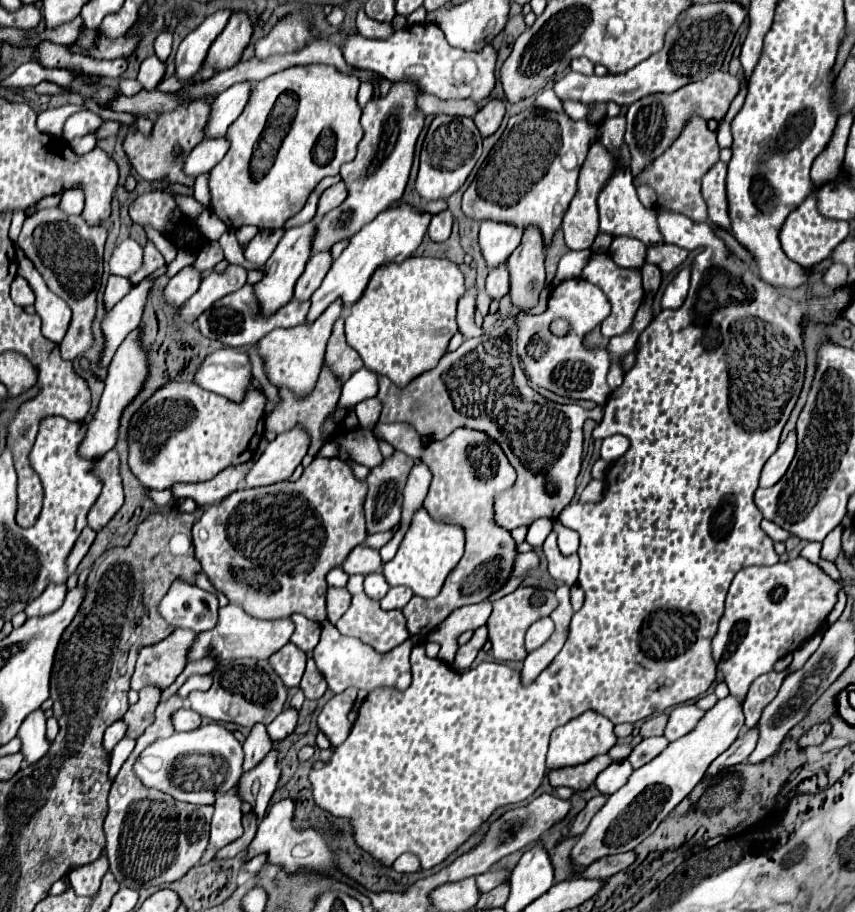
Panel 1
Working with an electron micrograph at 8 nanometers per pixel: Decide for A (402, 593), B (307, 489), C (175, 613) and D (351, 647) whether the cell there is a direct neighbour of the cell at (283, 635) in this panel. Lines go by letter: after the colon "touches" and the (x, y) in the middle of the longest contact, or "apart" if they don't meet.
A: apart
B: touches (256, 616)
C: touches (214, 626)
D: apart

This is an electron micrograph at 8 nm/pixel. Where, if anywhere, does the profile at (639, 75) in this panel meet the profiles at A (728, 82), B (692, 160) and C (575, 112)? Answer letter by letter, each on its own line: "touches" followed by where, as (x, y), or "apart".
A: touches (674, 90)
B: apart
C: touches (575, 100)

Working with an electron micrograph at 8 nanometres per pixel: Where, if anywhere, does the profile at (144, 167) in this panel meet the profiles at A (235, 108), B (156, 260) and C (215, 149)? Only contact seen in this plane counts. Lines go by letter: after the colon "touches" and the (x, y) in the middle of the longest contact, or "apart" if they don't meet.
A: touches (207, 121)
B: apart
C: touches (186, 158)

